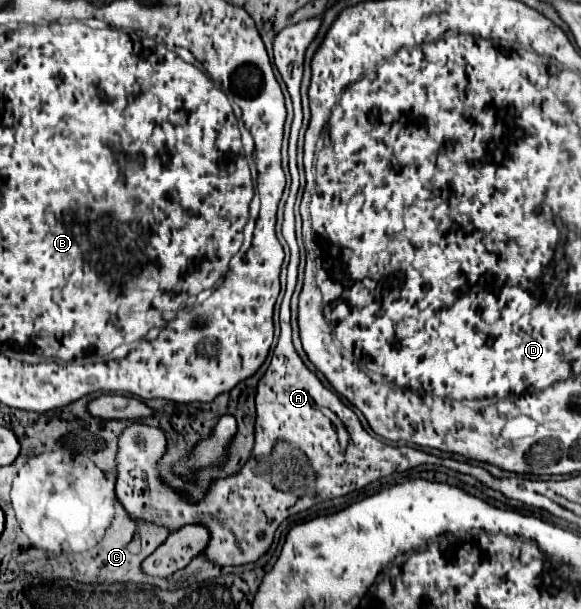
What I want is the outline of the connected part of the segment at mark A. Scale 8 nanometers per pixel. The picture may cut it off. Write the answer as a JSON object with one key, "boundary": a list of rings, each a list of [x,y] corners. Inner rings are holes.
{"boundary":[[[310,18],[298,22],[294,26],[284,28],[276,38],[284,40],[278,42],[276,48],[274,38],[274,64],[282,74],[288,92],[294,102],[294,122],[290,132],[290,196],[284,208],[284,224],[282,236],[290,246],[290,264],[288,264],[288,286],[280,308],[280,338],[272,354],[272,362],[266,374],[258,382],[256,394],[256,430],[254,430],[254,448],[248,462],[232,476],[212,480],[204,498],[200,502],[190,502],[178,490],[168,486],[158,472],[160,458],[166,454],[166,436],[162,430],[146,426],[146,424],[132,424],[120,436],[120,452],[118,452],[118,482],[116,482],[116,496],[124,504],[126,512],[132,518],[142,518],[146,522],[154,522],[160,526],[168,526],[172,532],[192,524],[202,522],[210,530],[210,544],[206,548],[206,556],[220,566],[238,566],[246,562],[256,562],[272,544],[276,528],[282,524],[284,518],[290,514],[298,514],[308,510],[316,502],[330,500],[336,496],[344,496],[348,492],[360,490],[366,484],[384,478],[394,472],[404,472],[408,468],[420,464],[442,464],[446,468],[472,474],[484,484],[494,490],[500,490],[508,498],[518,498],[518,490],[528,488],[526,478],[496,478],[482,466],[472,466],[468,462],[458,462],[452,458],[438,458],[424,450],[416,450],[410,446],[388,446],[378,438],[370,436],[358,416],[340,402],[340,398],[330,392],[318,378],[312,374],[306,364],[298,358],[292,346],[292,328],[290,328],[290,296],[296,286],[298,274],[298,244],[294,236],[294,200],[298,192],[298,168],[296,168],[296,142],[298,132],[302,126],[302,106],[300,106],[300,78],[302,78],[302,64],[304,54],[310,42],[316,38],[322,20]],[[326,410],[334,412],[348,428],[350,444],[342,452],[338,444],[336,426],[324,414]]]}

